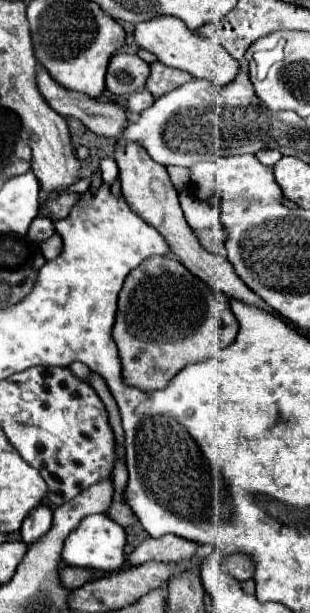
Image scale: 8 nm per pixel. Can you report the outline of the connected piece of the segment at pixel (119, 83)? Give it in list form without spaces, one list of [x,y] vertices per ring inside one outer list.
[[[118,53],[108,63],[106,89],[114,95],[134,93],[146,85],[148,75],[150,75],[150,65],[142,61],[138,55]]]

